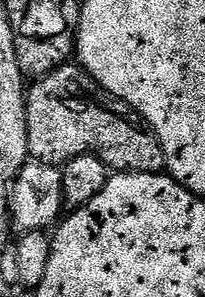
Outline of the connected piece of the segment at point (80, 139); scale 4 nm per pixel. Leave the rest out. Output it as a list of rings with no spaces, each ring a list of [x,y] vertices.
[[[77,63],[63,64],[55,71],[48,73],[46,77],[36,78],[28,86],[25,95],[27,143],[29,144],[30,158],[43,165],[62,167],[77,156],[93,154],[106,165],[109,171],[124,171],[126,173],[162,172],[165,169],[165,156],[152,129],[144,121],[134,119],[124,108],[108,109],[105,104],[110,104],[110,101],[109,94]]]

